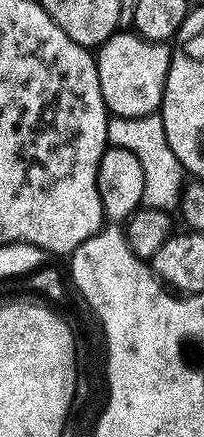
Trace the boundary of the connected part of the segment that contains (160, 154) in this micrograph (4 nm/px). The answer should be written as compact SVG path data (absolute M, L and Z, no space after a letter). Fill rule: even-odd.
M159 112L145 117L112 117L108 122L108 143L109 146L117 145L138 155L138 163L142 163L144 176L143 208L172 211L179 206L180 196L186 184L186 170L184 164L174 155L174 151L170 151L170 143L166 139L166 127Z

